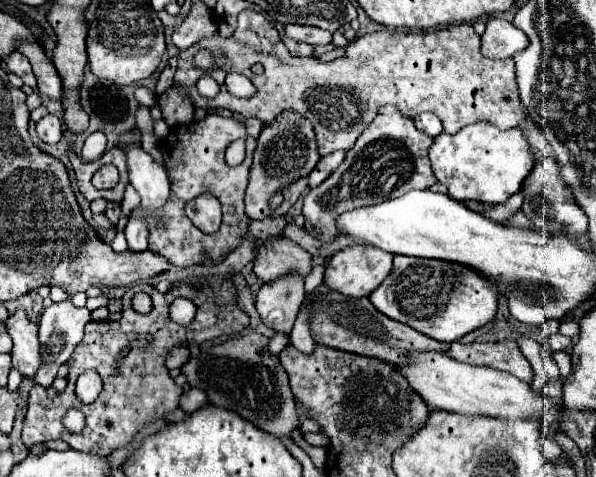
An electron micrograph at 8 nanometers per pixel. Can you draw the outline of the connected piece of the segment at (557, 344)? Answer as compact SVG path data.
M555 333L549 337L549 345L551 345L551 351L565 351L571 345L571 337Z

